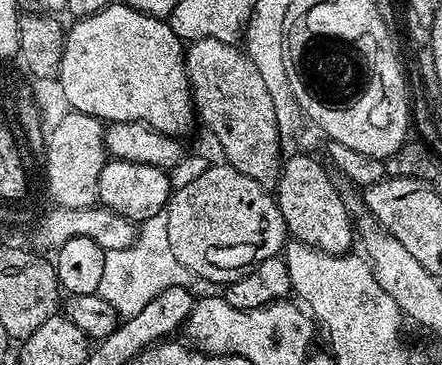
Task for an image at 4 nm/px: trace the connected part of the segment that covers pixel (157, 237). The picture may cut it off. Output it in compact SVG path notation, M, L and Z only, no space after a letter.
M160 213L141 223L131 246L106 251L103 275L96 292L110 303L119 317L127 318L140 312L160 292L172 287L187 287L191 280L190 270L184 268L172 253L168 239L168 218L165 213Z

